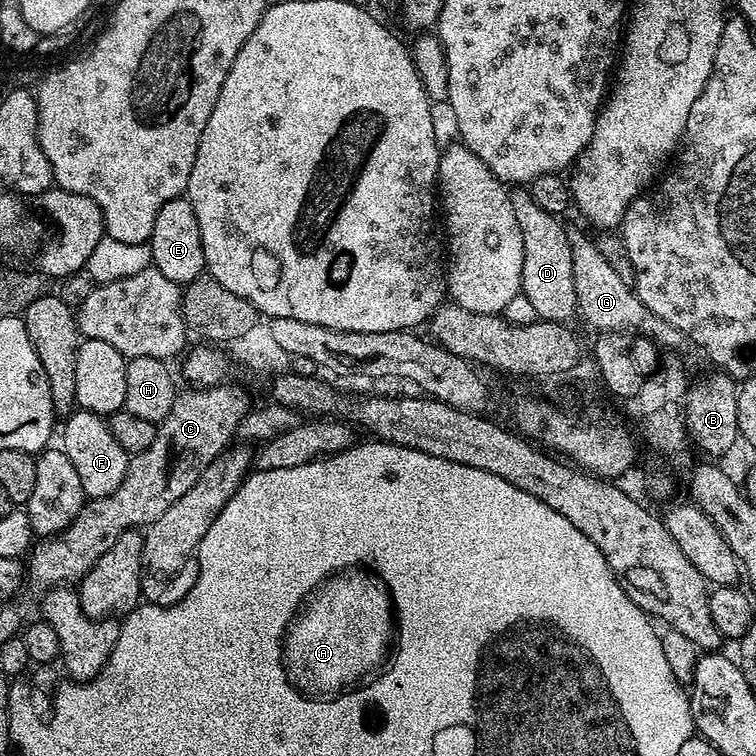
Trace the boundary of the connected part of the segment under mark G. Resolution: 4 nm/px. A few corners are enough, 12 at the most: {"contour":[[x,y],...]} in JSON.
{"contour":[[595,243],[575,253],[580,315],[598,332],[682,342]]}

